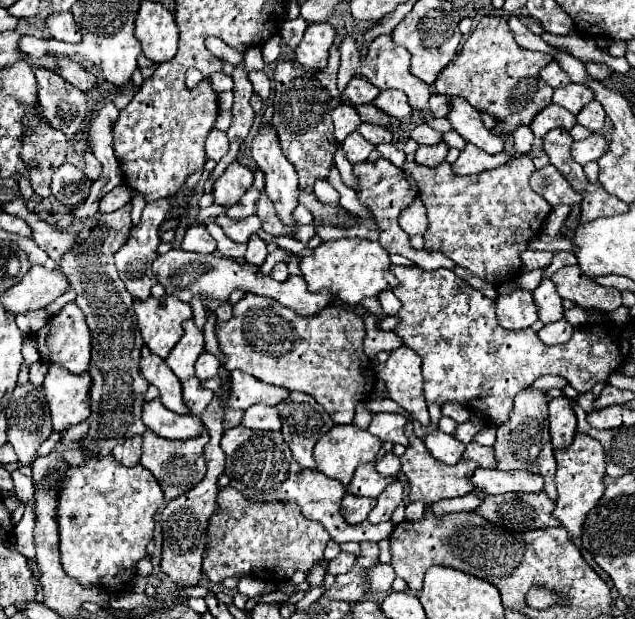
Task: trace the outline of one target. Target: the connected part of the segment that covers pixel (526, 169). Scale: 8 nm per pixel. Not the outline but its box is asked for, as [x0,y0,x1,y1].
[403,155,551,285]

